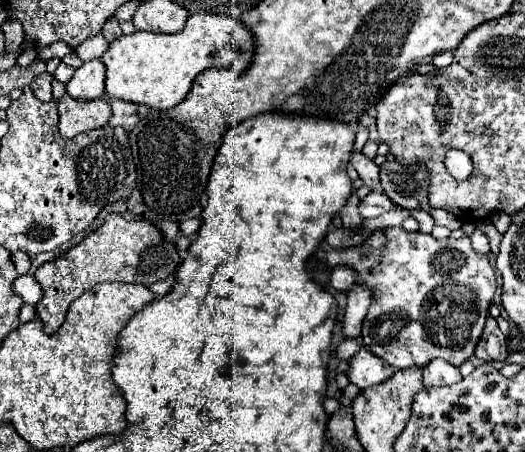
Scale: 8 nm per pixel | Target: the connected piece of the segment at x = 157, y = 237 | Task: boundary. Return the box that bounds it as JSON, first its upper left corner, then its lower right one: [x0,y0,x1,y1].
[35,214,181,334]

